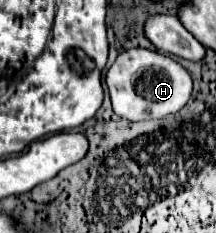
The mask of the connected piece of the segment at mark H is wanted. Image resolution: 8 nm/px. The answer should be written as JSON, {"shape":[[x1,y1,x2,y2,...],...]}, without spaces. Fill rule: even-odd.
{"shape":[[131,48,117,56,107,72,107,88,113,102,113,112,125,120,157,120,179,112,191,98,193,80,189,72,171,56,163,56,145,48]]}

